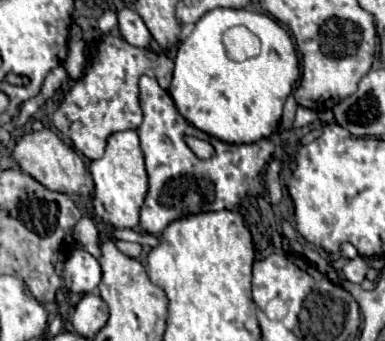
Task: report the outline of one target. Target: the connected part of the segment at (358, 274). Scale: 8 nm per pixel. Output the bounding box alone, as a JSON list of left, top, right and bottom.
[342,258,368,284]

